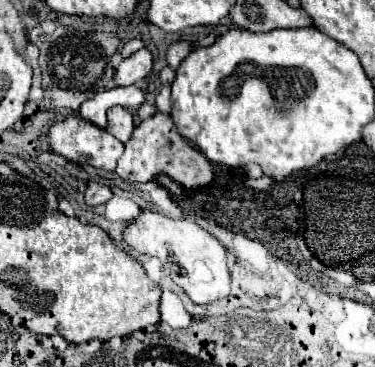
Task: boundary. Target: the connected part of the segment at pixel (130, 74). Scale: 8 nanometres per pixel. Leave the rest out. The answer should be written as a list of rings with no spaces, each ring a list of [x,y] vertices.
[[[142,48],[130,58],[122,60],[120,66],[116,68],[116,86],[130,86],[148,78],[152,72],[152,62],[154,58],[148,48]]]

